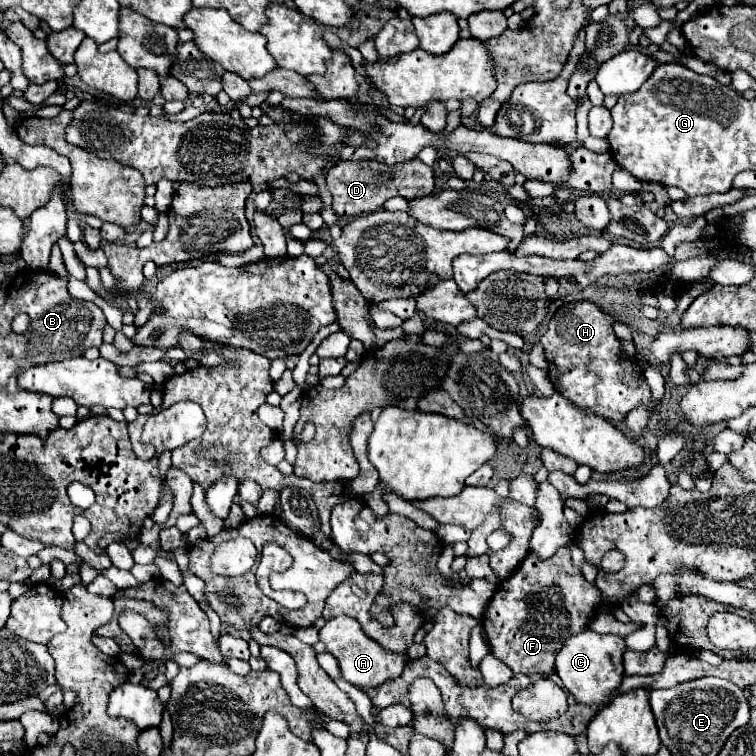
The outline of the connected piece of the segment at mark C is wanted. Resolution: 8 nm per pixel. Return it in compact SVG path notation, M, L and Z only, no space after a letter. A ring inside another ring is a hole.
M586 628L580 634L566 640L566 644L556 656L556 672L564 688L568 688L580 704L598 704L600 708L604 708L610 704L610 692L616 692L618 684L622 684L624 650L626 644L622 636L612 636L612 634L600 636L590 628Z

